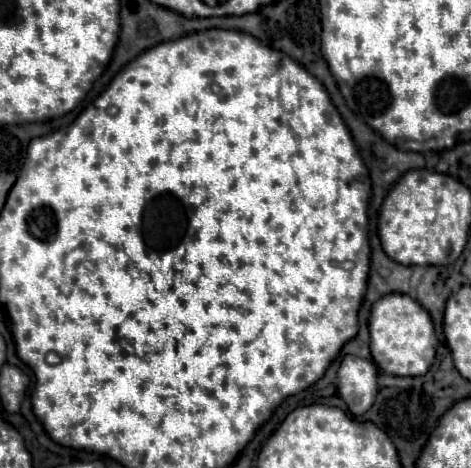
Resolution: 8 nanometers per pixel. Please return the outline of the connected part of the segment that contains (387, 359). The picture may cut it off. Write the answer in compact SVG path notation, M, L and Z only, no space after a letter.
M403 293L383 295L371 309L369 317L371 331L371 357L383 373L389 375L425 375L435 359L435 329L429 313Z

